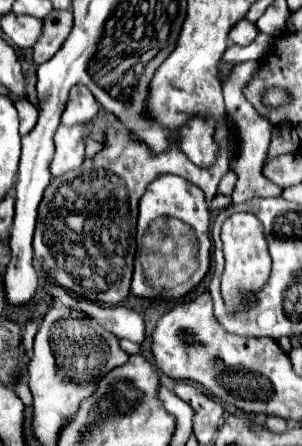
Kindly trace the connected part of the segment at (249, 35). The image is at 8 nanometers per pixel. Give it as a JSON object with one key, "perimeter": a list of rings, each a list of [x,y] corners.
{"perimeter":[[[241,20],[239,24],[233,26],[233,30],[229,32],[231,42],[239,44],[239,46],[247,46],[255,40],[255,36],[259,34],[259,28],[255,24],[251,24],[249,20]]]}

